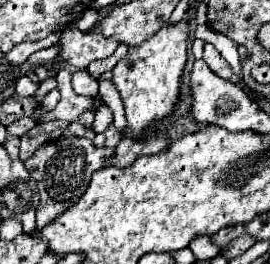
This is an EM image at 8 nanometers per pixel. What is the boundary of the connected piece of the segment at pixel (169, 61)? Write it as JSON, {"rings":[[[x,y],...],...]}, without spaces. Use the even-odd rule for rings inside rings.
{"rings":[[[184,19],[176,25],[164,25],[138,47],[130,47],[130,55],[112,69],[112,83],[124,101],[128,129],[136,137],[142,137],[152,123],[164,121],[174,113],[180,101],[180,83],[186,67],[186,41],[188,25]]]}

